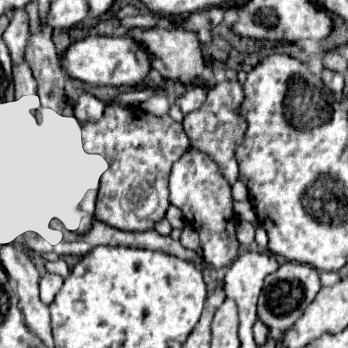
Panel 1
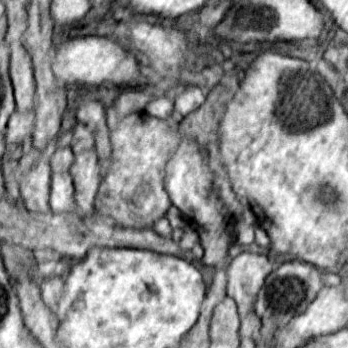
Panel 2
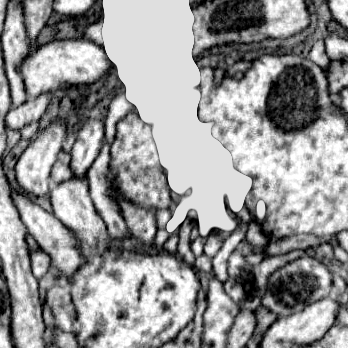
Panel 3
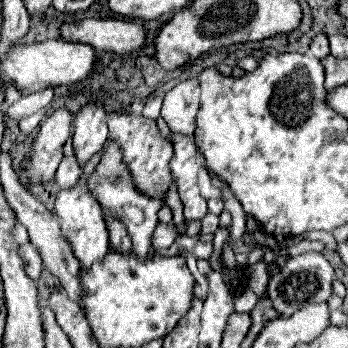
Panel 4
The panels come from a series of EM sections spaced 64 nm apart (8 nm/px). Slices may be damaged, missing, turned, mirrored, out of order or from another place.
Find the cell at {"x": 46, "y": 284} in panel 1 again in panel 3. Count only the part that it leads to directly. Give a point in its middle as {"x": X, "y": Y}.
{"x": 59, "y": 300}

